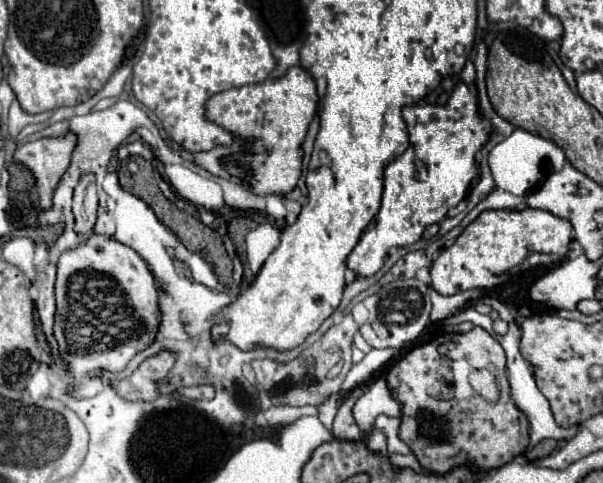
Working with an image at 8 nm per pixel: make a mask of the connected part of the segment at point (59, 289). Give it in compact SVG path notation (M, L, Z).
M95 234L77 248L61 254L55 296L55 338L61 356L75 372L79 398L95 396L103 390L99 378L87 376L89 370L103 368L107 372L121 372L127 362L153 340L155 326L161 318L157 304L159 284L147 262L129 246L107 236Z

